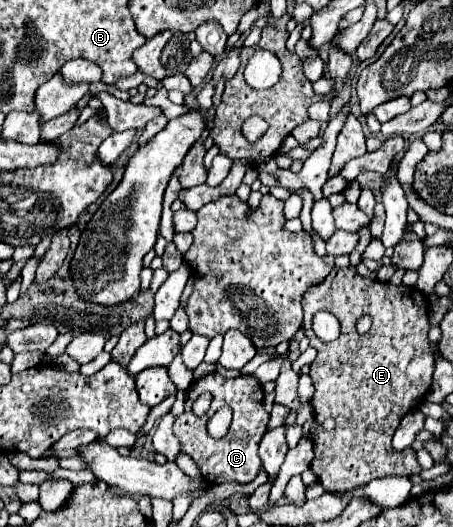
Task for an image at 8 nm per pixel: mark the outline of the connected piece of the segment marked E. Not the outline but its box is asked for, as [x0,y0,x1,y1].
[303,269,433,491]

